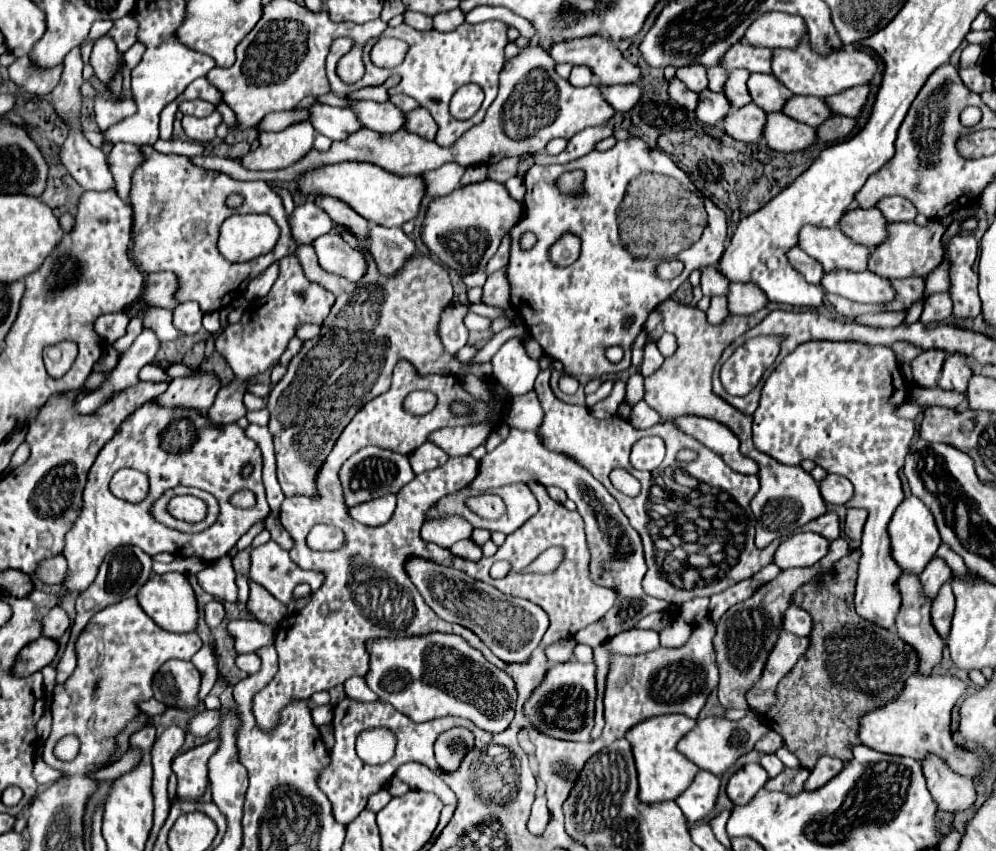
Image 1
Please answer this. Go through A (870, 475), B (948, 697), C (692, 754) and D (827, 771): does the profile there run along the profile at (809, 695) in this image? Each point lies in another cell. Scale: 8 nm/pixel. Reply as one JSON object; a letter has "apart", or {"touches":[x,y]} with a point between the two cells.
{"A":{"touches":[853,599]},"B":{"touches":[879,706]},"C":{"touches":[765,722]},"D":{"touches":[828,756]}}

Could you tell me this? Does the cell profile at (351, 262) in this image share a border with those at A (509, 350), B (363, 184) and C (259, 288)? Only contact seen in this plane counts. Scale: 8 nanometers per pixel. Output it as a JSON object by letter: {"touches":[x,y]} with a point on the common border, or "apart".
{"A":"apart","B":"apart","C":"apart"}

